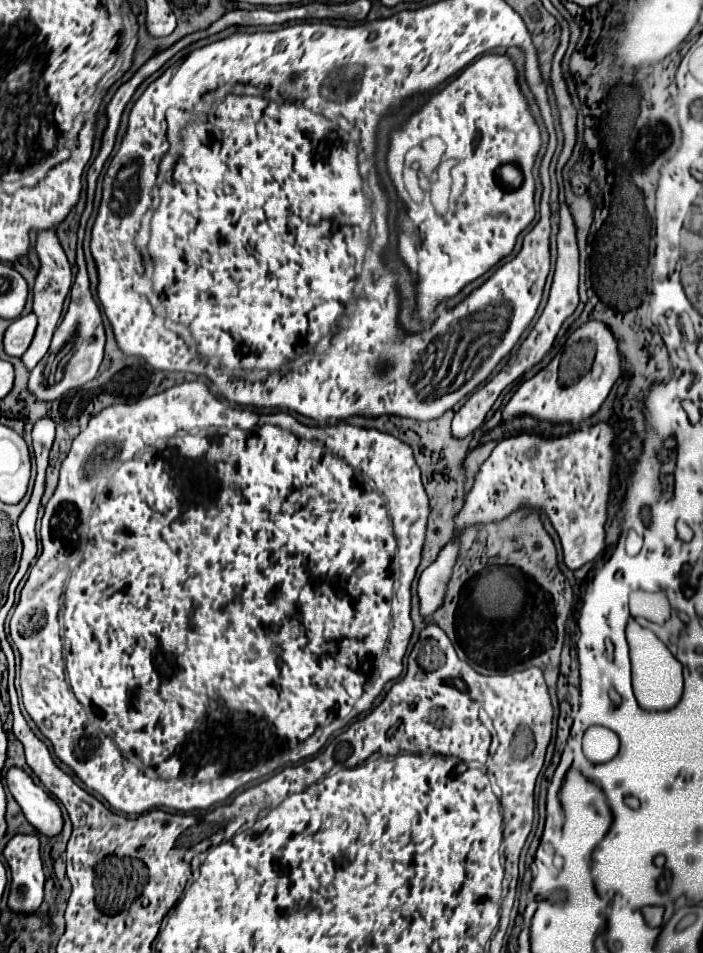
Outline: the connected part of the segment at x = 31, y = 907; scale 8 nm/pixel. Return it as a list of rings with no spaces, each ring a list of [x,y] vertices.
[[[19,834],[9,840],[9,844],[3,850],[7,864],[11,868],[11,890],[9,890],[9,906],[15,912],[35,912],[37,906],[43,902],[43,864],[39,856],[39,838]]]

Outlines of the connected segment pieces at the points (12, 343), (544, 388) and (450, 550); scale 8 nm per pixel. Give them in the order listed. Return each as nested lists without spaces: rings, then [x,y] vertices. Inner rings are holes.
[[[33,312],[13,320],[13,324],[7,328],[5,338],[3,338],[5,352],[9,356],[21,358],[25,354],[25,350],[29,348],[33,336],[35,336],[35,328],[37,328],[37,316]]]
[[[589,320],[567,338],[559,356],[555,356],[541,372],[519,386],[503,410],[503,420],[519,414],[531,414],[533,418],[547,422],[589,420],[605,402],[619,376],[621,358],[615,336],[603,322]]]
[[[453,540],[451,544],[447,544],[441,554],[437,556],[437,560],[423,570],[421,578],[419,578],[419,600],[421,600],[421,614],[433,614],[439,604],[443,604],[445,598],[445,586],[447,580],[451,576],[451,568],[455,564],[455,554],[457,554],[457,542]]]

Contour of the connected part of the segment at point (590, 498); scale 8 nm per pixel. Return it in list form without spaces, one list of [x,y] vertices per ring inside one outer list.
[[[597,422],[593,426],[581,424],[569,434],[559,438],[545,438],[541,434],[537,436],[523,434],[511,440],[501,440],[497,448],[493,450],[493,454],[487,458],[487,462],[479,468],[475,484],[471,492],[467,494],[465,506],[455,518],[457,526],[465,528],[471,524],[495,522],[509,516],[519,506],[531,506],[547,514],[551,524],[555,526],[563,544],[563,560],[567,568],[571,570],[581,568],[583,564],[595,560],[605,550],[607,502],[611,494],[611,472],[613,472],[615,454],[617,454],[615,440],[617,440],[617,428],[611,426],[609,422]]]

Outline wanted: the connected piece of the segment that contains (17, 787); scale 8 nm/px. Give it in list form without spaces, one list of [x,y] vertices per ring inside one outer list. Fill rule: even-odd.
[[[11,768],[7,772],[7,788],[35,830],[43,836],[61,834],[63,816],[59,804],[41,786],[37,786],[27,772]]]

